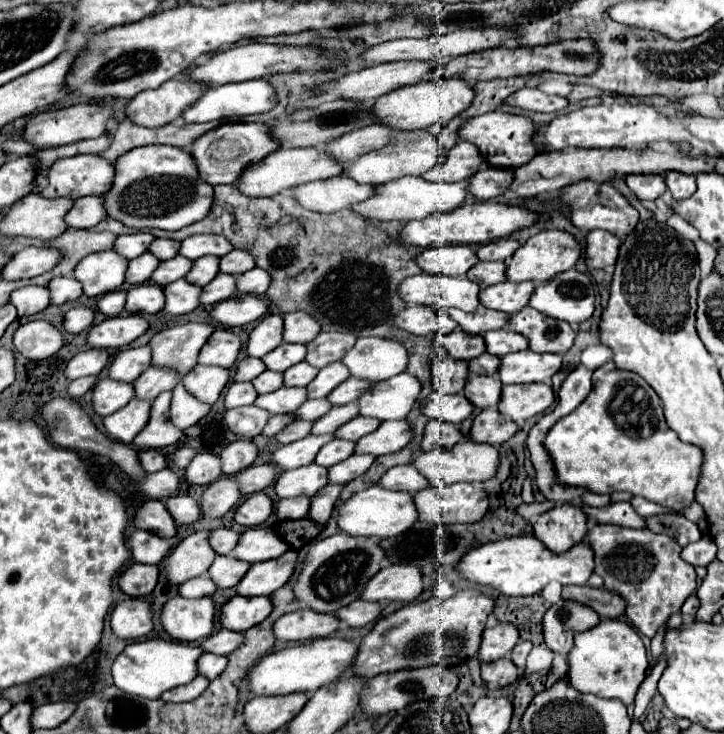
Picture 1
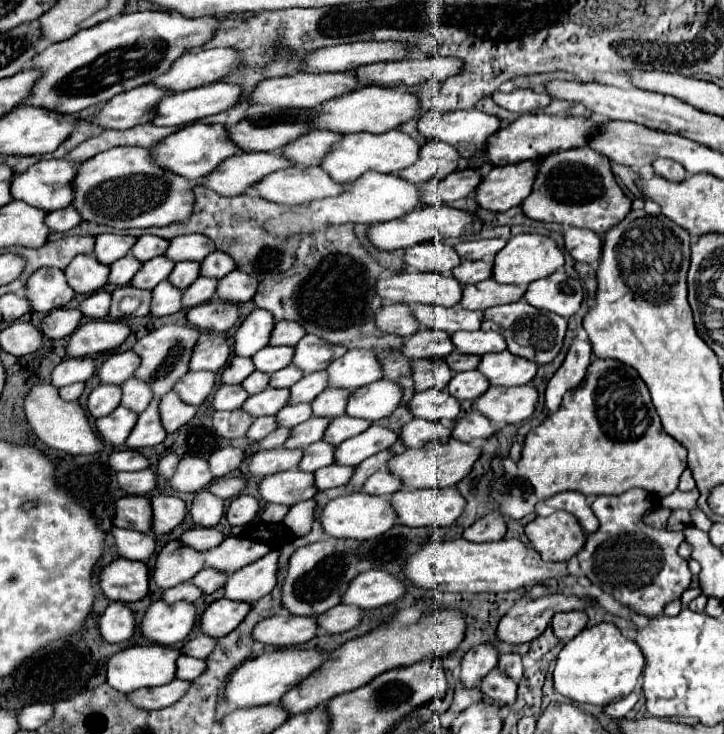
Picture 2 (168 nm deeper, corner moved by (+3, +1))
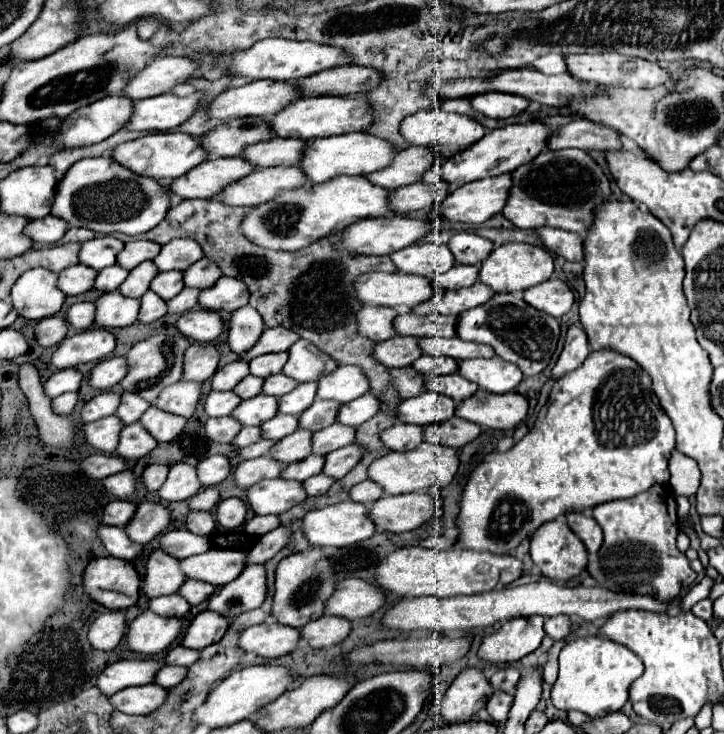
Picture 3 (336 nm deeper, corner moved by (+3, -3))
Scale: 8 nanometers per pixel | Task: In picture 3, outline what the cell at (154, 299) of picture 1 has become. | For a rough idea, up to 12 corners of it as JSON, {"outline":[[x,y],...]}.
{"outline":[[118,290],[96,300],[96,326],[122,328],[138,320],[140,300]]}

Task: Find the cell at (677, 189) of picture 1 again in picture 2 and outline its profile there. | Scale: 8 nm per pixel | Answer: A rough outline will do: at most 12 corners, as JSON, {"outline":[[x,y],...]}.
{"outline":[[670,158],[652,162],[654,172],[666,180],[680,182],[686,178],[682,164]]}

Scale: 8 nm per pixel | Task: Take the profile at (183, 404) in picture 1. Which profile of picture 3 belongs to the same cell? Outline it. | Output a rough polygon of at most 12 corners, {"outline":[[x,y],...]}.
{"outline":[[150,406],[140,422],[158,442],[174,440],[186,418]]}

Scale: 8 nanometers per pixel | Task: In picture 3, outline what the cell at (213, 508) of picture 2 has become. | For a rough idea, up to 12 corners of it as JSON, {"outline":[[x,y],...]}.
{"outline":[[192,510],[186,528],[208,536],[214,530],[212,512]]}

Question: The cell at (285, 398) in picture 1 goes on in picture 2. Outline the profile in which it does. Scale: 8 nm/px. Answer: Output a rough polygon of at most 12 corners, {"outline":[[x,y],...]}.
{"outline":[[266,388],[242,404],[254,418],[274,416],[288,390]]}

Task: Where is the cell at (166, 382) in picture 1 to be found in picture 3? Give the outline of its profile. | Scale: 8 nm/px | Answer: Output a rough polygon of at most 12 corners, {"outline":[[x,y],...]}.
{"outline":[[124,392],[118,406],[118,418],[134,424],[150,408],[134,392]]}

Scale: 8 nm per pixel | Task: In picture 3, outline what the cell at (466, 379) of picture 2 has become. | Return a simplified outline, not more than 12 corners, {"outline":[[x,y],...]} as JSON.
{"outline":[[458,372],[428,376],[426,388],[466,400],[478,390],[474,382]]}

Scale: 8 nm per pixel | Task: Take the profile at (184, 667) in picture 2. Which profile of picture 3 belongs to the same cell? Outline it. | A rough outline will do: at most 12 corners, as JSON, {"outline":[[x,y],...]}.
{"outline":[[184,666],[160,668],[154,682],[162,688],[178,686],[186,678]]}

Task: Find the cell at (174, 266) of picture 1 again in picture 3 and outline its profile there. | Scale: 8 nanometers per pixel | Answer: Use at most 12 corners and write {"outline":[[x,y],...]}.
{"outline":[[154,262],[130,270],[118,288],[124,296],[142,298],[156,278]]}

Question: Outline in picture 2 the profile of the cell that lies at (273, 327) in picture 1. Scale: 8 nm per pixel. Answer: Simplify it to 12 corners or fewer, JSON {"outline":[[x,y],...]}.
{"outline":[[252,310],[234,334],[234,352],[254,356],[268,346],[274,318]]}

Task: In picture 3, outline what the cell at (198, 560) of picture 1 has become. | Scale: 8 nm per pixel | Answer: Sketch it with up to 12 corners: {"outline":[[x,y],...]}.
{"outline":[[154,550],[144,594],[174,594],[186,582],[180,560]]}

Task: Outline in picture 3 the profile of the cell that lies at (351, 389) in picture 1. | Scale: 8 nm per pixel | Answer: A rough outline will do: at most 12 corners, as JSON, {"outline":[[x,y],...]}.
{"outline":[[314,400],[300,416],[312,432],[336,422],[340,402]]}

